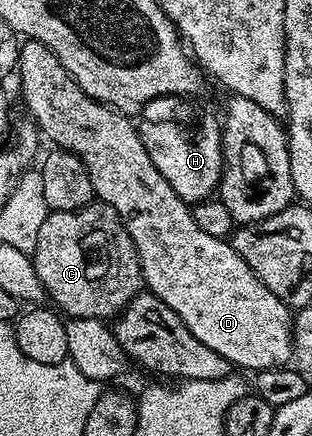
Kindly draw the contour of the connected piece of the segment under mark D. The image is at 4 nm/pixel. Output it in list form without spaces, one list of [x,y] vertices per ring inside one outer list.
[[[25,39],[20,46],[20,63],[18,65],[18,77],[20,76],[20,92],[24,95],[24,102],[28,106],[28,113],[34,121],[37,128],[45,137],[48,136],[53,140],[57,149],[65,152],[72,152],[86,166],[86,170],[90,174],[90,182],[92,183],[92,191],[103,203],[114,206],[114,210],[118,210],[118,214],[122,218],[122,222],[126,226],[126,230],[130,234],[130,238],[134,242],[134,246],[138,250],[138,258],[140,265],[144,271],[144,282],[147,291],[153,292],[162,302],[166,302],[166,306],[170,306],[170,310],[174,310],[174,314],[178,314],[178,318],[182,318],[182,322],[187,326],[194,338],[198,338],[198,342],[202,342],[204,346],[210,346],[210,350],[214,350],[214,354],[222,354],[228,360],[229,365],[240,368],[252,368],[251,370],[259,370],[261,368],[283,368],[293,359],[292,354],[292,318],[293,313],[288,305],[283,304],[277,296],[270,294],[270,290],[266,290],[266,286],[262,286],[262,282],[254,274],[254,270],[250,270],[250,266],[246,266],[246,262],[242,262],[239,254],[232,249],[231,243],[227,239],[219,240],[214,238],[214,234],[206,234],[199,228],[198,222],[194,222],[192,210],[189,205],[185,204],[182,198],[178,198],[178,194],[174,194],[174,190],[170,186],[170,182],[166,182],[166,178],[162,178],[162,174],[158,174],[158,166],[154,166],[154,162],[150,162],[150,154],[146,154],[146,146],[142,146],[142,138],[135,123],[131,124],[129,117],[123,112],[117,112],[115,108],[109,108],[101,100],[90,98],[82,90],[82,86],[78,86],[78,82],[74,82],[74,78],[66,70],[66,66],[62,66],[58,62],[56,55],[49,50],[47,46],[40,40]]]

